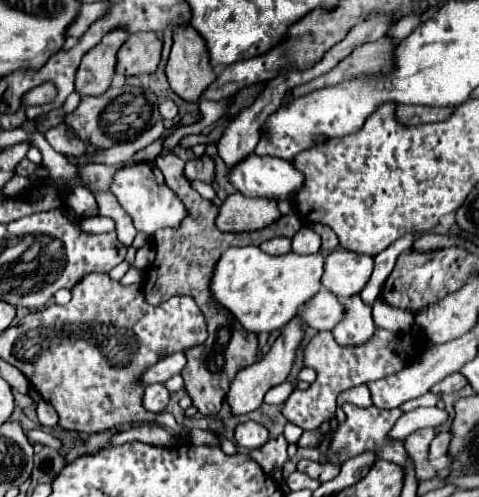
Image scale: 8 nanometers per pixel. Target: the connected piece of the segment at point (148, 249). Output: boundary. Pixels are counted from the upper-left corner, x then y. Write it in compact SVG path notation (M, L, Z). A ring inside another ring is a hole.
M146 244L146 246L142 246L142 248L136 252L136 262L134 262L134 266L136 266L138 270L144 270L152 260L154 260L154 248L152 248L152 244Z

